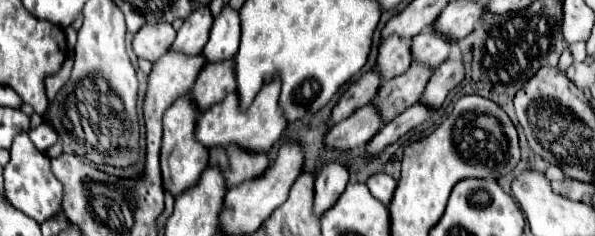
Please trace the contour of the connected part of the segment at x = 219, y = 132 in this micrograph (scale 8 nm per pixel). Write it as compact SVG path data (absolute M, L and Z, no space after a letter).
M271 80L255 96L253 104L243 110L243 108L237 108L237 94L231 92L229 96L225 96L223 102L213 104L209 110L205 110L199 116L197 128L195 128L195 138L207 148L213 148L213 146L219 146L219 144L221 146L239 144L239 146L253 150L253 152L271 150L271 146L279 142L279 138L281 138L281 134L287 126L285 114L281 112L281 106L277 104L279 94L281 94L281 80Z

